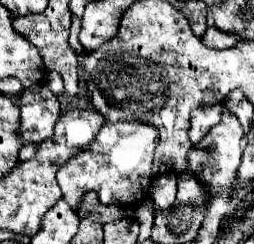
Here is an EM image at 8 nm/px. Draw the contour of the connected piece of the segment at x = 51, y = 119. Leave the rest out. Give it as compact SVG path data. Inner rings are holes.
M45 82L23 90L19 98L21 124L17 136L23 142L41 144L53 136L53 126L61 116L57 96L47 88Z

